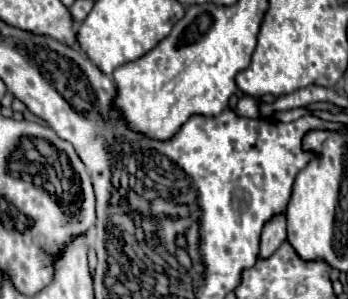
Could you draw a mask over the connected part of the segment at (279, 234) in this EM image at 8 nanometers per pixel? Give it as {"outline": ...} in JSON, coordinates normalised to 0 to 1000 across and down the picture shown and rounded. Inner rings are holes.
{"outline":[[[819,719],[813,726],[784,726],[750,779],[750,846],[744,846],[744,860],[773,866],[807,826],[819,793],[825,793],[825,779],[819,779]]]}

